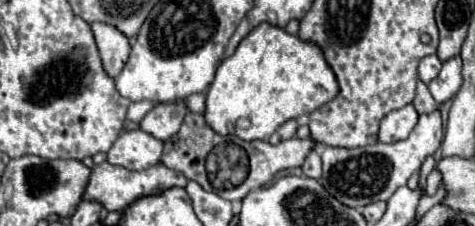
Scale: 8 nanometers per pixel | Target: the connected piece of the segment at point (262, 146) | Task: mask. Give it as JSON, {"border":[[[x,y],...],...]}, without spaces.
{"border":[[[311,137],[307,139],[287,139],[281,141],[277,145],[271,145],[267,141],[241,141],[235,139],[235,143],[239,143],[251,161],[251,169],[249,169],[249,177],[239,185],[233,187],[231,191],[217,191],[217,195],[221,195],[223,199],[235,201],[235,199],[243,199],[251,189],[259,189],[263,185],[267,185],[275,173],[283,171],[283,169],[293,169],[293,167],[301,167],[307,153],[311,149],[317,147],[317,141],[313,141]]]}

